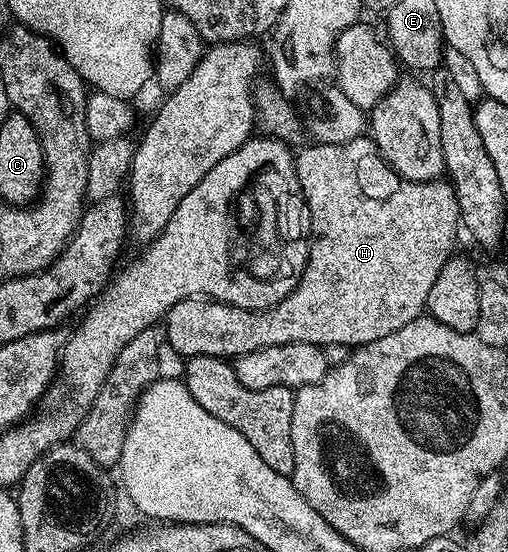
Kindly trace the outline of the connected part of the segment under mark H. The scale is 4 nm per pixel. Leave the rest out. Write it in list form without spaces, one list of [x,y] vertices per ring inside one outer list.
[[[368,135],[355,137],[350,143],[342,143],[341,145],[312,143],[309,149],[304,149],[301,153],[297,152],[295,158],[298,179],[310,211],[313,236],[310,242],[308,266],[304,269],[304,274],[298,283],[298,287],[294,287],[294,291],[289,297],[284,298],[282,301],[277,301],[275,305],[265,308],[263,311],[239,309],[233,305],[224,305],[220,301],[207,299],[193,299],[174,303],[174,307],[170,307],[166,318],[166,343],[170,347],[174,347],[174,351],[178,351],[186,359],[197,357],[198,355],[235,359],[246,355],[250,351],[258,351],[262,347],[274,347],[275,345],[285,345],[286,343],[310,343],[321,347],[329,347],[328,345],[359,347],[374,343],[386,335],[394,335],[394,331],[406,327],[406,323],[410,323],[415,317],[419,317],[425,312],[428,296],[430,295],[430,287],[434,287],[434,279],[438,279],[442,267],[446,264],[448,258],[453,256],[455,249],[452,248],[456,245],[456,229],[459,230],[461,228],[458,199],[451,184],[444,179],[434,181],[403,180],[388,166],[388,162],[381,157],[379,149],[376,148],[375,141]]]

